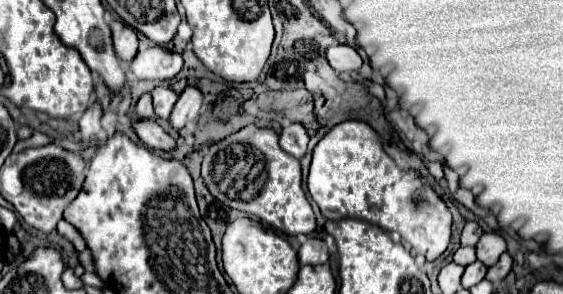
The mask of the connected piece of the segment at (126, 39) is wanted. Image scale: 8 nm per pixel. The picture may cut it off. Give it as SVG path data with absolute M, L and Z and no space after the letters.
M111 23L111 31L113 31L113 47L119 55L119 59L131 63L133 57L137 55L137 45L139 45L139 39L137 39L137 33L131 31L125 23Z

